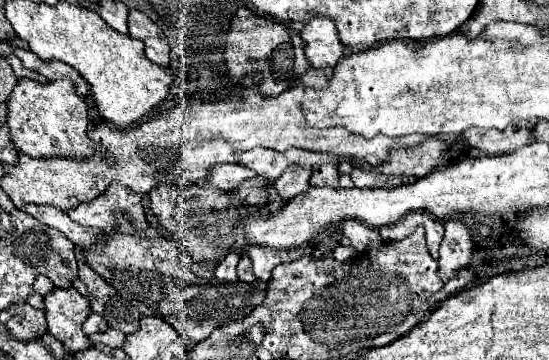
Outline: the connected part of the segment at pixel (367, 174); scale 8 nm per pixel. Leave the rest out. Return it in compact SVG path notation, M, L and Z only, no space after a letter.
M356 166L352 170L352 182L356 188L386 188L386 182L390 180L390 176L384 176L384 174L376 174L374 170L364 170L360 166Z

